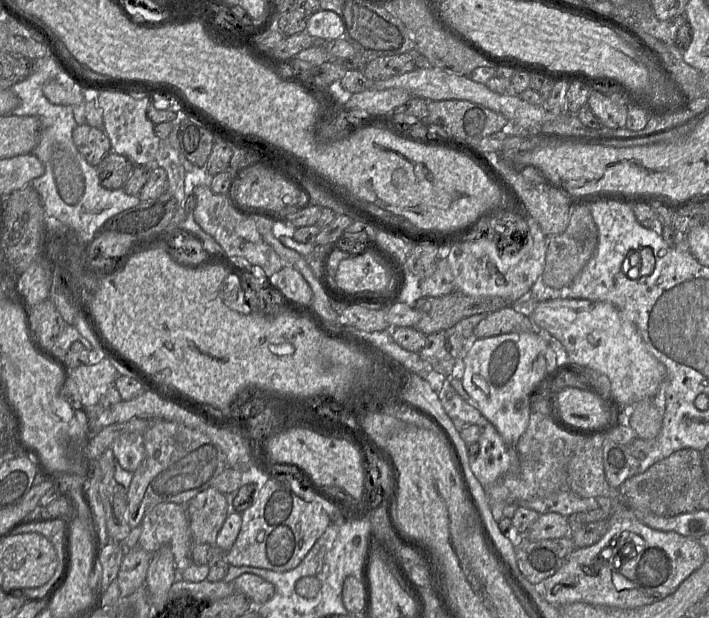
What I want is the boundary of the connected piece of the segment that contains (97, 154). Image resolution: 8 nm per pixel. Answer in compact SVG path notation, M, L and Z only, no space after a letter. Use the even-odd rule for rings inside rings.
M77 125L73 130L77 150L92 166L97 166L111 152L111 144L103 129L88 125Z

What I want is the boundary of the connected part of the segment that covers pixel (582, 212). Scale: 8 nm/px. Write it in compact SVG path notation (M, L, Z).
M589 205L571 207L570 220L564 232L547 236L545 266L542 272L544 283L553 289L562 289L572 283L592 257L598 241L597 227L591 216Z

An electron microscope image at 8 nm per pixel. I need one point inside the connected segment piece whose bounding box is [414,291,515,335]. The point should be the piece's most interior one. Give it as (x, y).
(440, 313)

